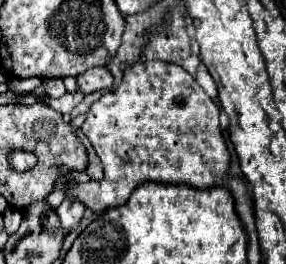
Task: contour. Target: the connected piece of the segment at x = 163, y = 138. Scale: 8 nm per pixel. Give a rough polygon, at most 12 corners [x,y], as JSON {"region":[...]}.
{"region":[[177,64],[127,68],[81,130],[105,178],[93,212],[143,182],[229,174],[219,108]]}

